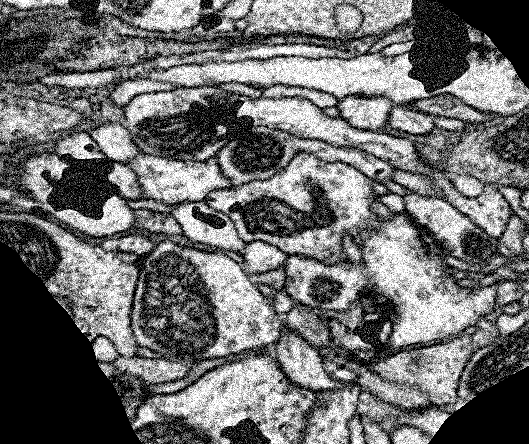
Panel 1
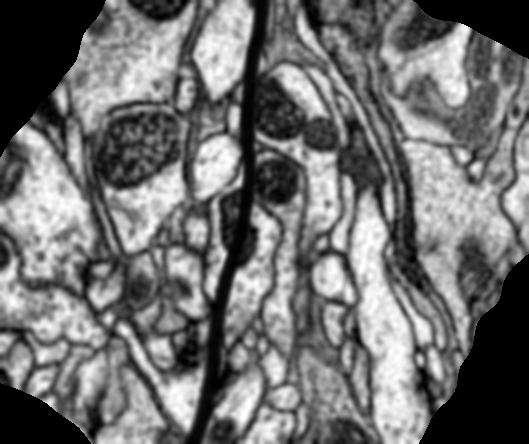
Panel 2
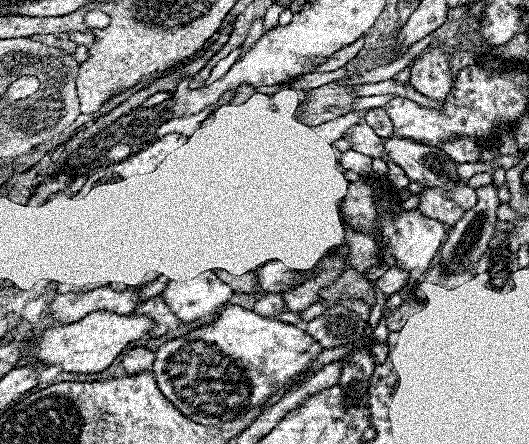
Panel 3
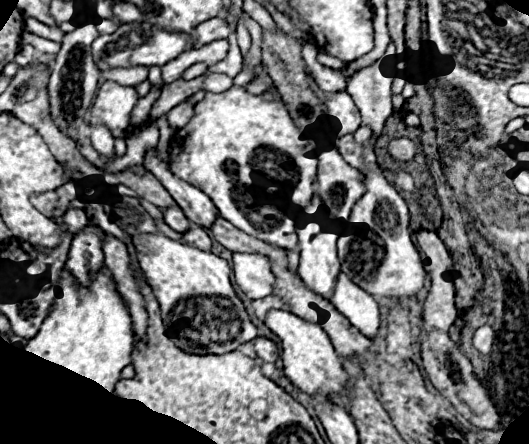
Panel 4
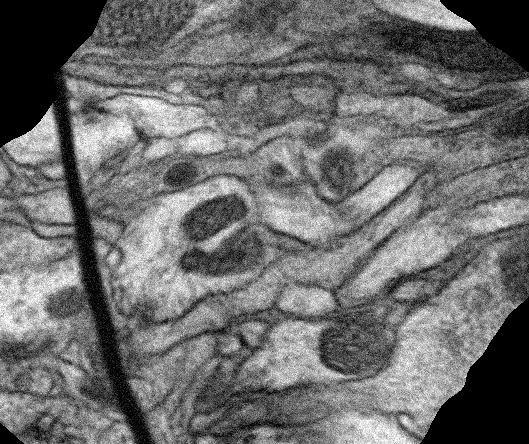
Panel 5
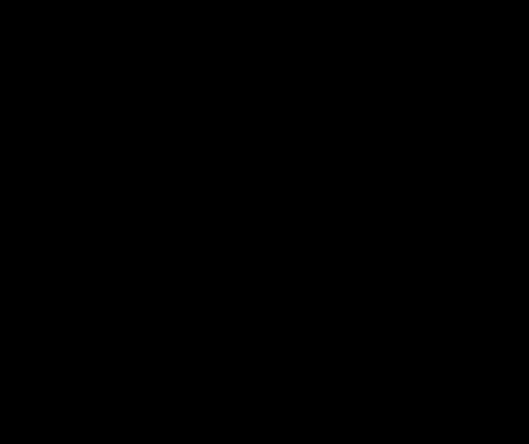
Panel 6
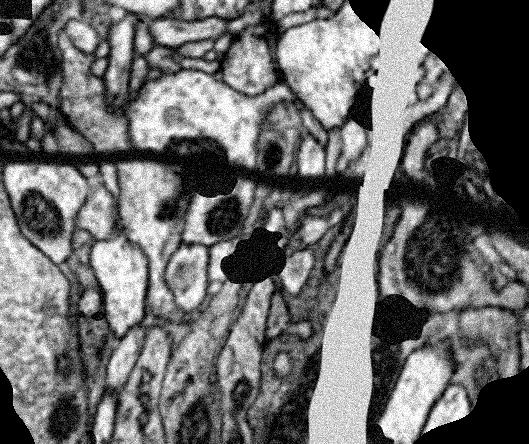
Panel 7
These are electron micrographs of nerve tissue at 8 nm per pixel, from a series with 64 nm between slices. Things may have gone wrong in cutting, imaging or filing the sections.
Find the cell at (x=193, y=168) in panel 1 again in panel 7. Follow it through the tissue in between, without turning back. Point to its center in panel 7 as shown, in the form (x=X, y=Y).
(x=220, y=209)

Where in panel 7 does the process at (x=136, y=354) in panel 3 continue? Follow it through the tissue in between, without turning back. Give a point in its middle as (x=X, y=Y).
(x=89, y=307)

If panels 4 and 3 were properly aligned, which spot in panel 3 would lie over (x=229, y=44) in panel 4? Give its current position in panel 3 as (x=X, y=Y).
(x=362, y=129)

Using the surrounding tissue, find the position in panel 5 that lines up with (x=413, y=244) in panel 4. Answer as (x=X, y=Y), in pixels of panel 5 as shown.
(x=346, y=116)

